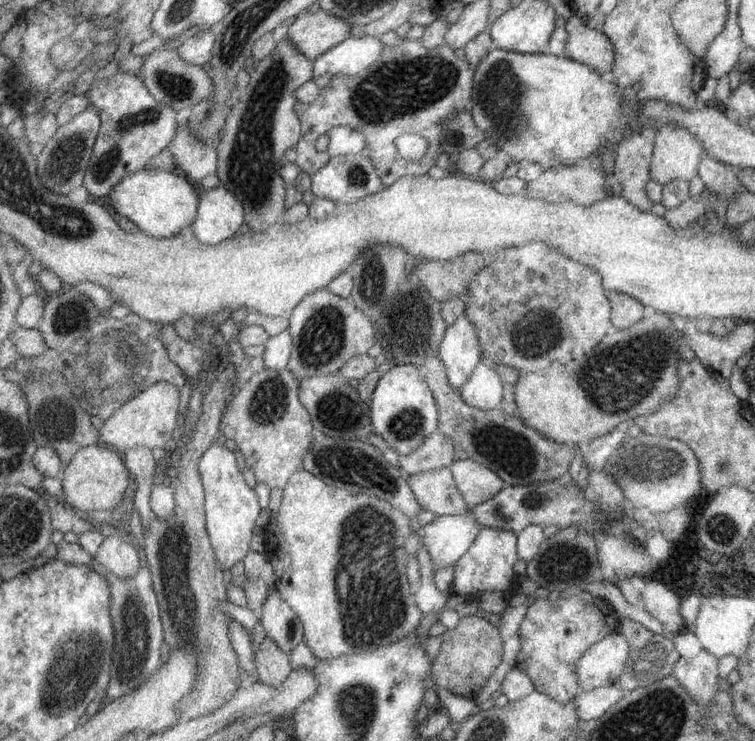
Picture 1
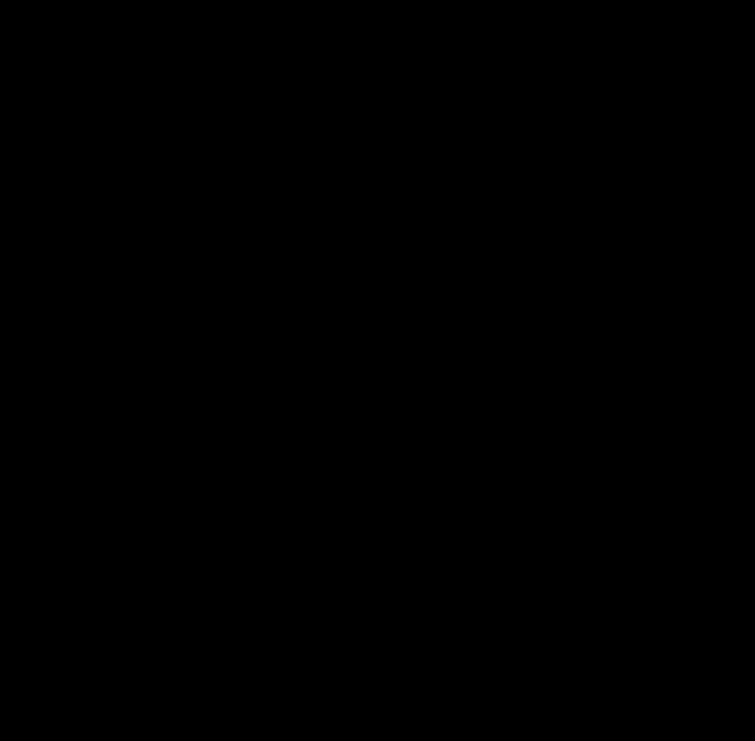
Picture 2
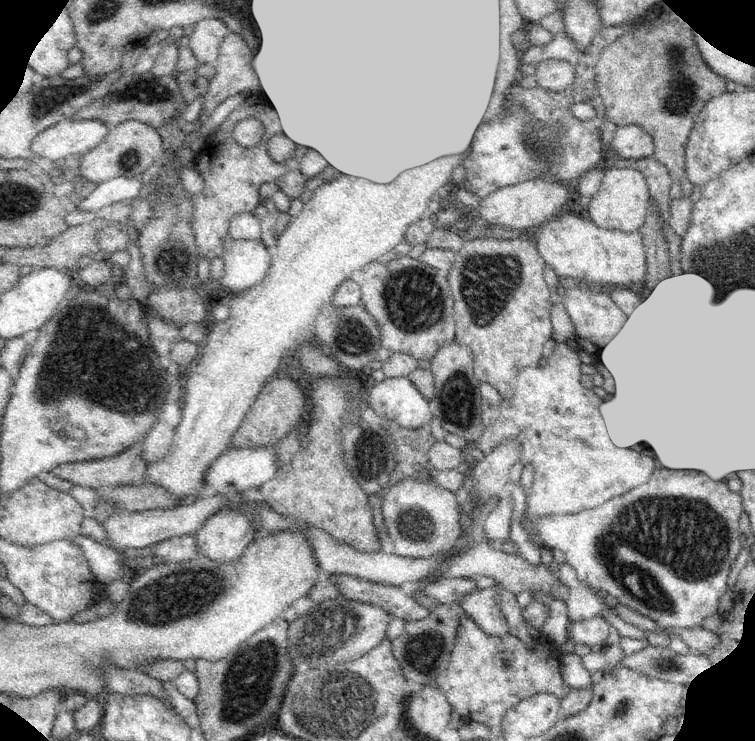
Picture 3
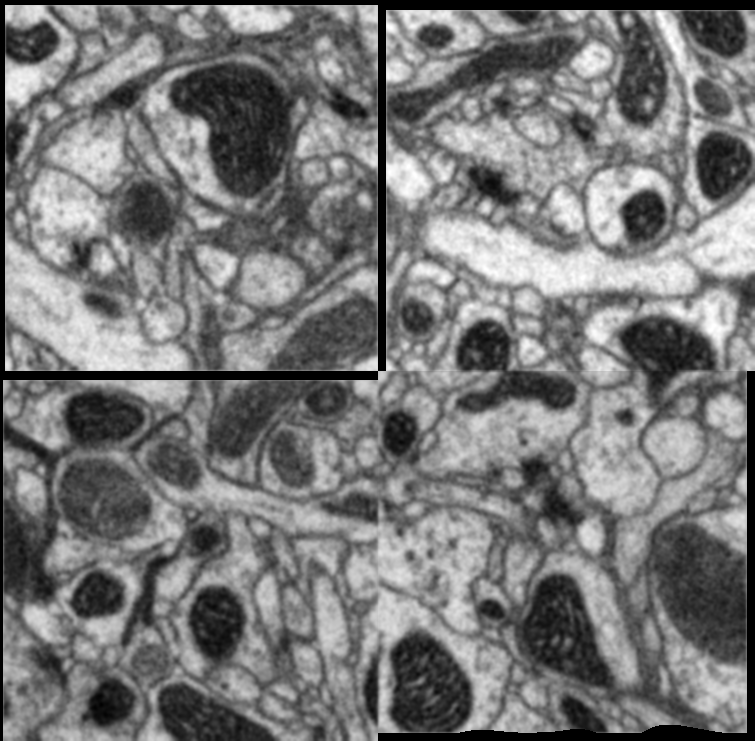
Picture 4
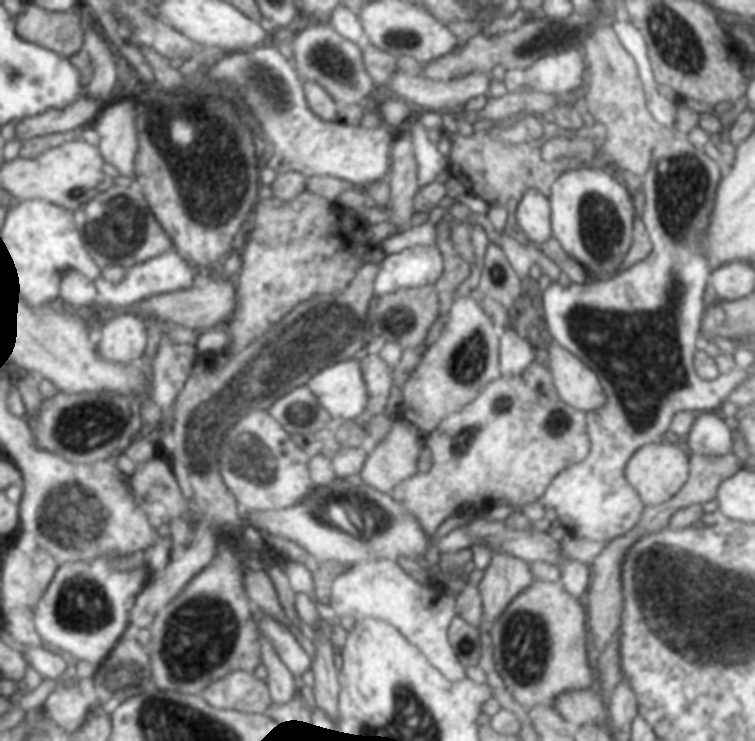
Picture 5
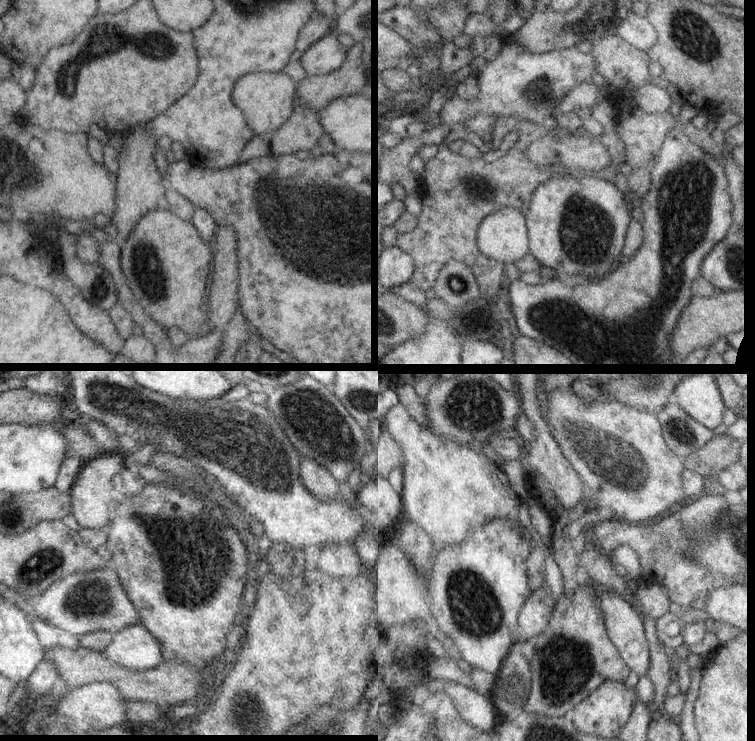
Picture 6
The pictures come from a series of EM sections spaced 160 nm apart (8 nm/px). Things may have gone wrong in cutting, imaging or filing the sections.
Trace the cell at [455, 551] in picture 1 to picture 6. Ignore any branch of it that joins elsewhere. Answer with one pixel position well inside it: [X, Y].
[2, 335]

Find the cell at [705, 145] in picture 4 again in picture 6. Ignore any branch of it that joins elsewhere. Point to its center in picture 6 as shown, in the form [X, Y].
[615, 334]

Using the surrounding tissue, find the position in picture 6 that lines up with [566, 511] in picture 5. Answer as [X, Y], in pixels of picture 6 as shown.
[182, 135]

